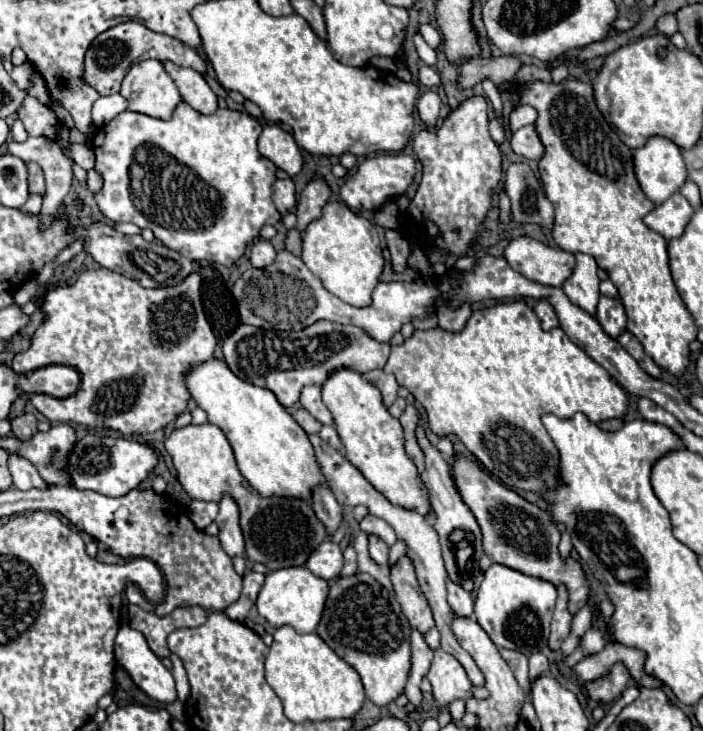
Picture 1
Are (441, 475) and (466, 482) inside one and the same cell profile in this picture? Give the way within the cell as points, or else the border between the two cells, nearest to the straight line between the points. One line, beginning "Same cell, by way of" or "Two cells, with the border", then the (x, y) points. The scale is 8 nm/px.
Two cells, with the border (451, 464), (457, 490), (460, 491), (461, 498), (468, 505), (474, 517), (476, 517), (476, 521), (482, 530), (485, 554)

